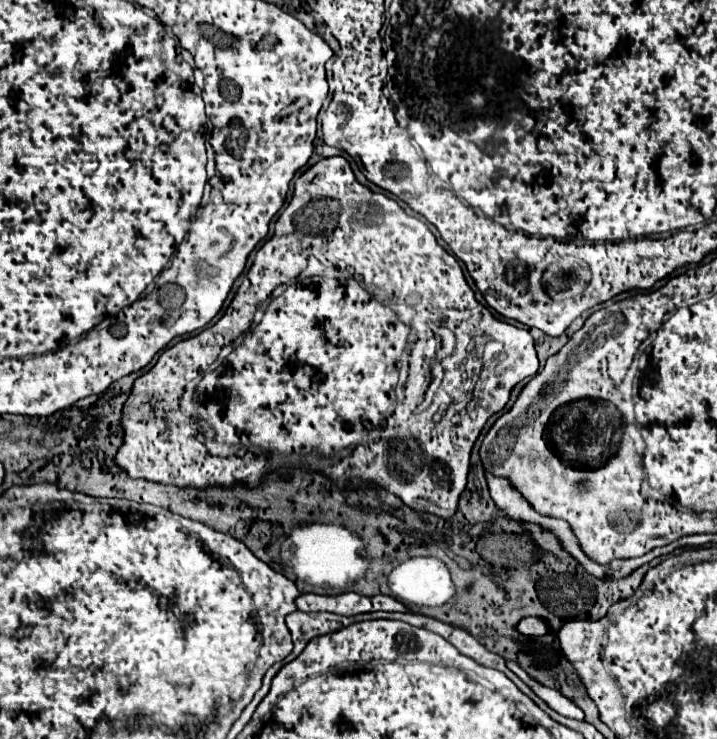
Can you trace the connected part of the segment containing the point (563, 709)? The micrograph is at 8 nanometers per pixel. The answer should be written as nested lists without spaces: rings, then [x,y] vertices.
[[[516,668],[516,674],[534,690],[534,694],[538,696],[538,698],[542,698],[552,710],[556,710],[558,714],[562,714],[562,716],[566,716],[566,718],[574,718],[574,720],[584,720],[584,712],[574,704],[574,702],[570,702],[564,694],[560,694],[558,690],[554,690],[554,688],[546,688],[546,686],[542,686],[540,682],[536,682],[536,680],[532,680],[532,678],[528,678],[526,676],[526,672],[522,672],[522,670],[518,670]]]

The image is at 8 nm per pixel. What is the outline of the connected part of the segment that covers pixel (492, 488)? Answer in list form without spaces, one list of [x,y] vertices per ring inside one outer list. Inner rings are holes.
[[[485,476],[489,492],[496,502],[496,506],[500,510],[504,510],[512,520],[518,520],[518,522],[534,522],[534,524],[540,524],[540,526],[546,526],[548,530],[552,530],[556,536],[562,536],[566,532],[572,534],[572,528],[566,520],[554,520],[550,516],[544,516],[540,512],[536,512],[530,502],[522,500],[522,496],[512,488],[510,480],[504,480],[504,478],[496,478],[496,476]]]

